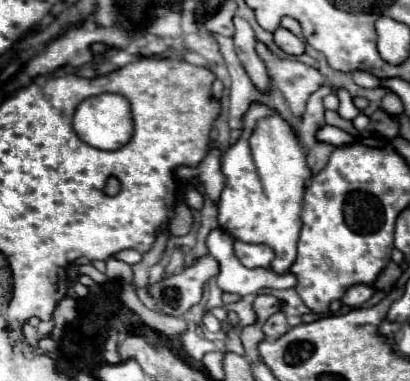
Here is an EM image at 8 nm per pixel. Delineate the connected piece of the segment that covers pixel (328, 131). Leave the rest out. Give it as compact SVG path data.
M331 125L321 127L319 133L317 133L317 139L319 139L319 141L325 141L325 143L331 143L331 145L335 145L335 147L341 147L341 145L347 145L347 143L353 141L353 137L351 137L349 133L341 131L341 129L337 129L337 127L331 127Z

